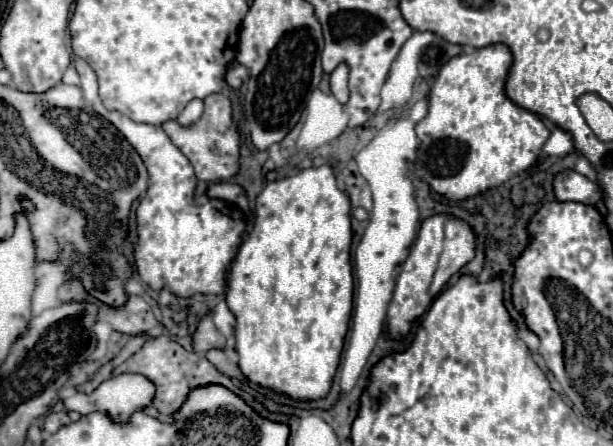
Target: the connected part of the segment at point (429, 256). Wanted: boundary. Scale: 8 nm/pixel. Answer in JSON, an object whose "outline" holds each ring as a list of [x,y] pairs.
{"outline":[[[433,214],[427,220],[423,220],[411,254],[407,256],[407,262],[403,264],[403,270],[397,278],[393,298],[389,302],[387,328],[393,338],[407,336],[411,322],[431,306],[431,302],[447,284],[447,280],[455,272],[459,272],[469,260],[473,260],[475,244],[477,244],[475,230],[465,220],[453,214]]]}

